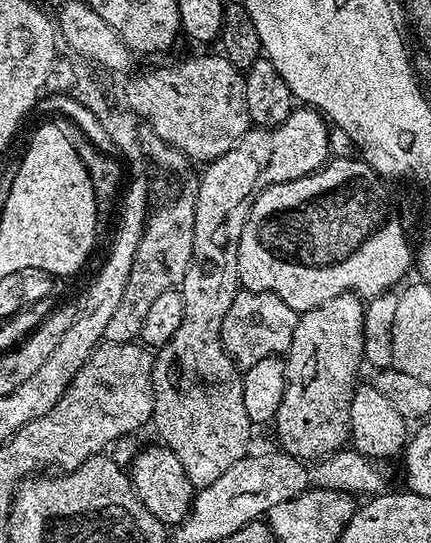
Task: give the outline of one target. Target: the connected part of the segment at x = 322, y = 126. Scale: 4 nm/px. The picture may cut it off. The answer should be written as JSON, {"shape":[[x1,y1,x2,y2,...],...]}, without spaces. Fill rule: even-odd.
{"shape":[[307,105,297,106,290,113,290,117,286,117,286,121,282,121,282,125,277,127,253,126,240,138,238,145,234,145,234,149,230,149,230,153,222,153,222,157,213,159,211,163,201,170,204,172,200,175,200,184,194,187,196,196,196,204,194,205,194,253,190,257,190,269,186,269,186,277,178,288,182,293,182,302,186,304,182,313,182,325,178,325,178,330,174,332,174,337,170,341,166,341,166,345,155,352,152,365,152,423,154,428,156,427,157,433,160,434,159,442,163,446,170,448,174,453,174,457,178,457,178,461,182,461,182,469,186,469,186,477,190,477,193,488,199,489,213,485,214,481,222,476,222,473,226,473,226,469,230,468,230,465,243,459,244,455,249,454,251,447,248,446,252,443,254,424,250,421,250,417,246,417,246,405,242,402,244,377,241,368,237,367,235,361,229,357,220,340,222,337,222,321,226,318,226,313,234,302,234,297,242,290,240,278,238,277,238,245,242,241,242,229,246,229,246,221,250,217,250,209,254,205,254,201,267,187,285,183,286,181,298,181,298,177,306,177,328,162,330,158,328,150,329,130,330,124,327,118,321,115,319,111]]}

